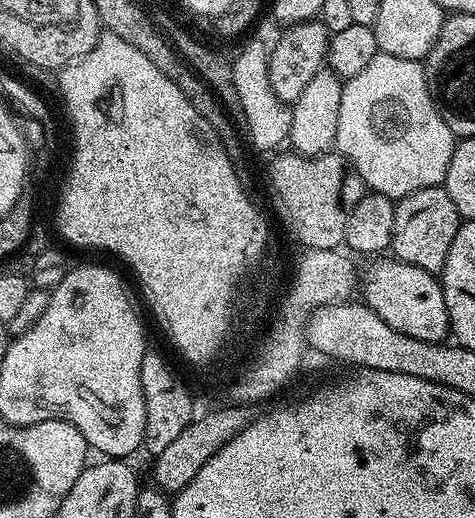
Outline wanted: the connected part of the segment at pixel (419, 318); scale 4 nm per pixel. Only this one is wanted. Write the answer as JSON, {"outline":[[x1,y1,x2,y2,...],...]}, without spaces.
{"outline":[[393,256,386,257,378,260,383,262,376,263,367,272,366,283,361,283,360,294,362,290,366,297,363,298,365,305,374,310,384,324,392,324,396,332,404,332,404,336,425,342,445,343,450,334,450,317,444,304,441,281,435,275,424,272,424,268,399,262]]}

